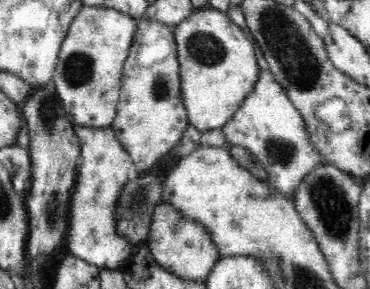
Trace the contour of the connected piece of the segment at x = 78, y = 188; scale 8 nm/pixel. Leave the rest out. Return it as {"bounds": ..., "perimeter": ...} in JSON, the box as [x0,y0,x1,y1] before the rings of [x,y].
{"bounds":[67,124,134,270],"perimeter":[[[74,124],[75,133],[81,141],[83,165],[78,167],[78,177],[69,203],[69,227],[67,246],[72,255],[84,259],[100,270],[117,270],[130,257],[134,246],[126,237],[115,231],[115,208],[121,189],[134,167],[132,157],[117,140],[114,130],[95,129]]]}

